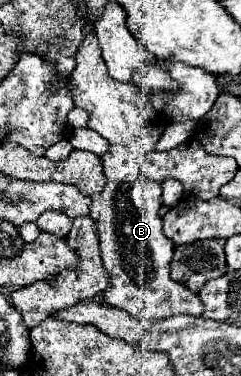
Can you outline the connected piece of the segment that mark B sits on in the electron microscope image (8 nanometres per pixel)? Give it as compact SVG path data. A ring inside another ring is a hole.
M87 27L85 41L75 57L77 67L69 77L73 103L89 113L87 127L111 143L111 151L101 157L107 185L99 195L91 197L89 211L101 245L101 259L111 277L111 287L103 291L101 297L107 305L119 307L135 319L163 319L183 313L199 317L203 305L197 293L169 277L169 261L175 243L163 235L163 221L157 213L163 203L161 185L141 173L141 163L147 151L155 149L165 125L137 85L121 83L107 75L93 27Z

